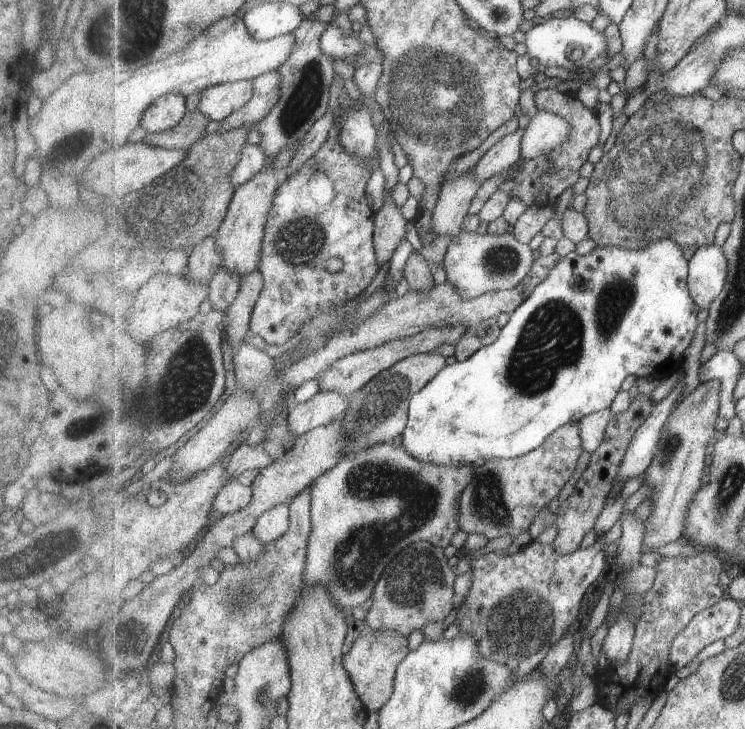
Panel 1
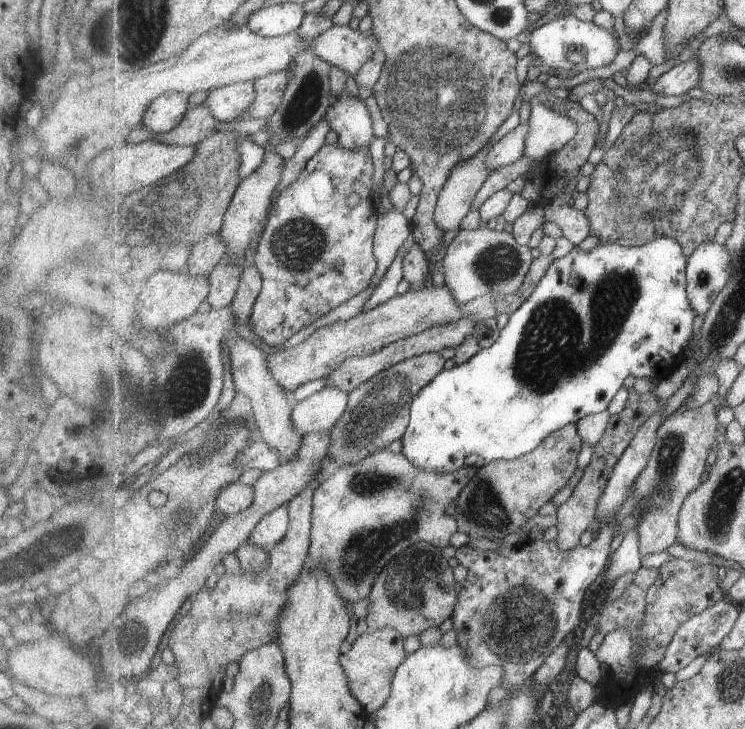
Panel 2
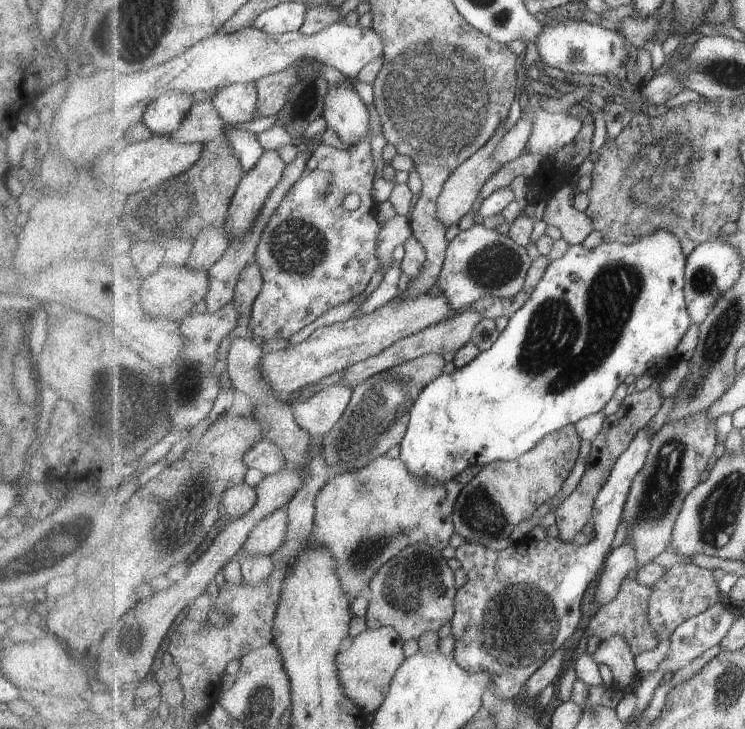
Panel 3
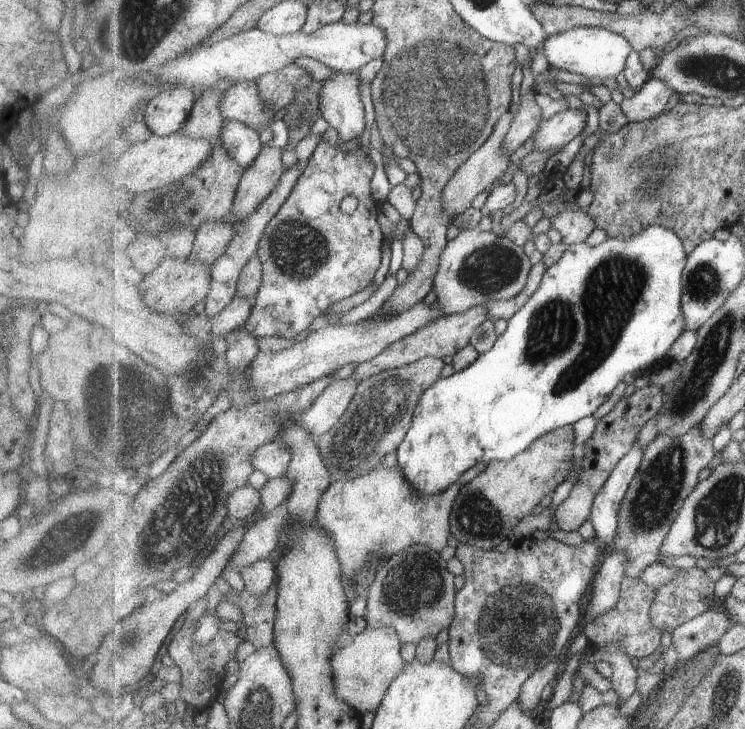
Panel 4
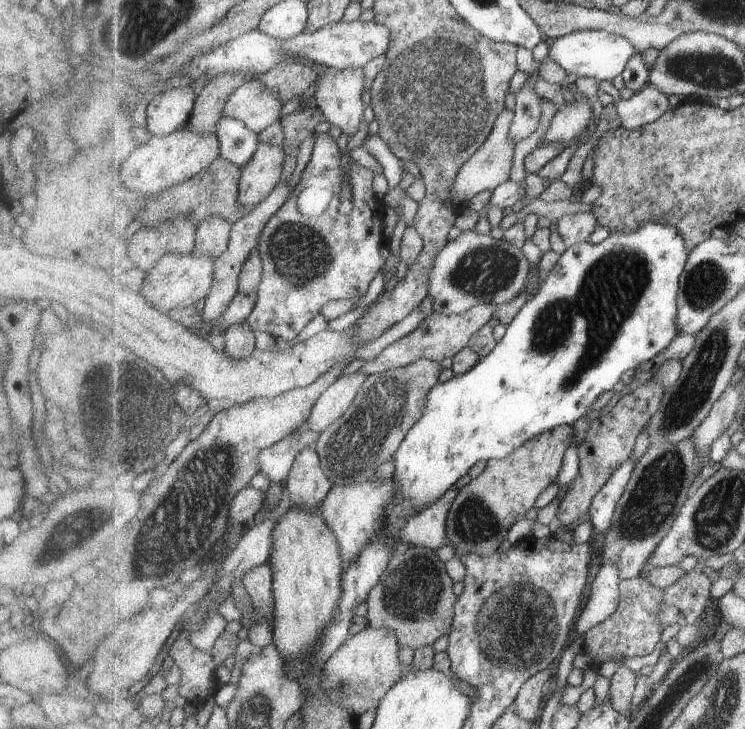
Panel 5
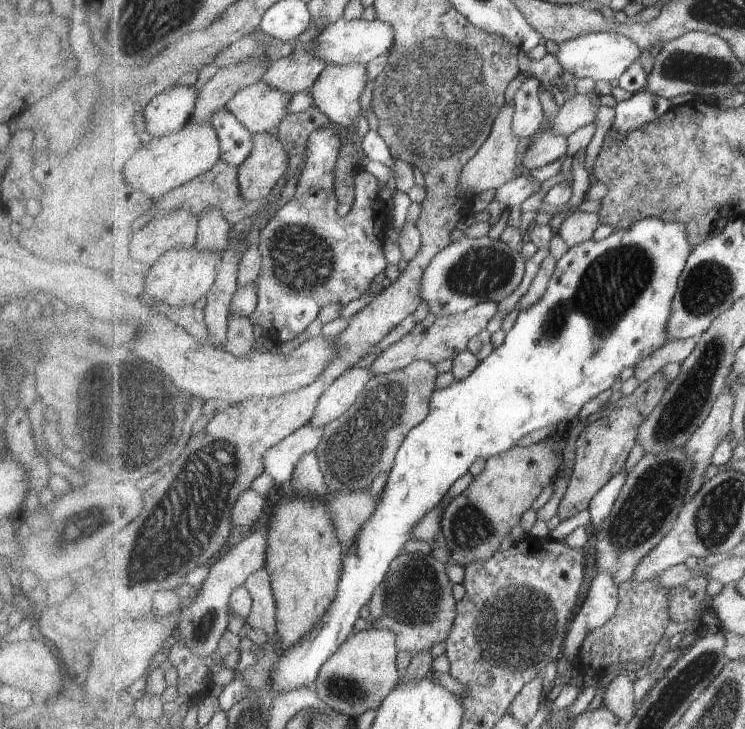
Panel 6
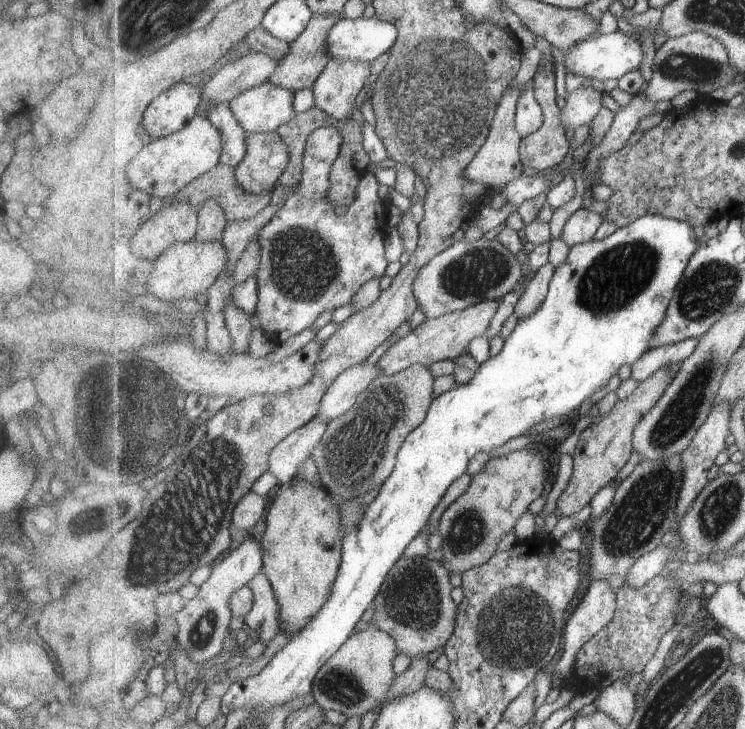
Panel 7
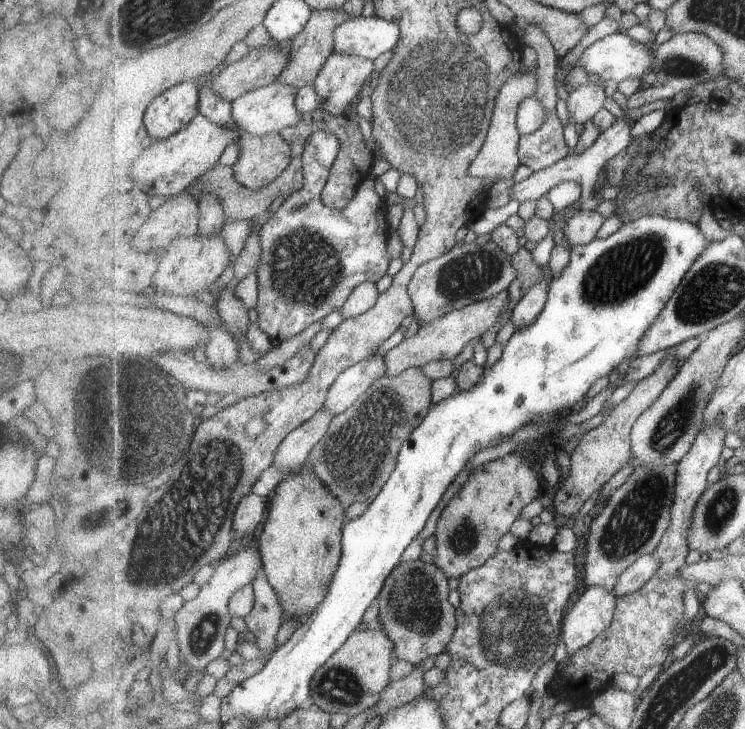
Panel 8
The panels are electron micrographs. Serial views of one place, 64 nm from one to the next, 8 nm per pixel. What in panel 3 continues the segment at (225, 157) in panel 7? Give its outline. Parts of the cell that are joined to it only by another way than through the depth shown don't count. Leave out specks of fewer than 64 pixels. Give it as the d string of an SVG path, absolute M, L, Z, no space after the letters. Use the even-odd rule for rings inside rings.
M235 128L229 133L231 148L234 149L246 174L256 168L266 152L265 148L261 146L261 142L257 140L257 136L253 132L245 132L239 128Z

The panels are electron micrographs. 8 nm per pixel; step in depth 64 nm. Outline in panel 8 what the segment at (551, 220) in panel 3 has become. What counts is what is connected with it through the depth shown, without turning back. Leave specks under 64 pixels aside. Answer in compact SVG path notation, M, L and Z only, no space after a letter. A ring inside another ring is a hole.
M584 207L568 220L564 228L564 236L573 248L577 245L588 245L598 238L598 232L605 221L606 218L601 213Z

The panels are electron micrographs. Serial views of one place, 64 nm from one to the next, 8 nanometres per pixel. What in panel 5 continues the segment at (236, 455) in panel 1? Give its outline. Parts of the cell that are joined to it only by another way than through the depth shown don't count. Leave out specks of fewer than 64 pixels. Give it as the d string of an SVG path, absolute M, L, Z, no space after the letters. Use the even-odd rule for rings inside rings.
M306 427L298 433L287 436L275 446L271 446L259 454L260 472L269 476L272 482L286 482L293 469L293 464L295 464L297 454L301 450L305 450L307 446L315 448L319 438L319 432L313 432Z

